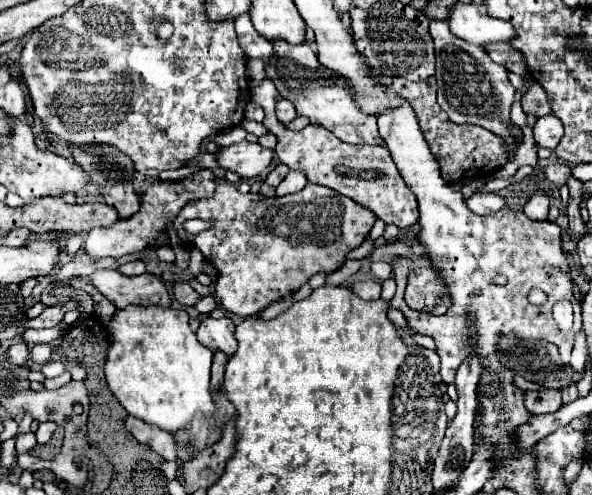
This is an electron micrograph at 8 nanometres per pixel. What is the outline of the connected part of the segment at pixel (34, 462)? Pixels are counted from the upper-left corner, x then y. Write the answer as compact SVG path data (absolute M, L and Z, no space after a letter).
M19 456L17 462L19 462L21 468L25 468L30 472L41 470L41 468L47 468L47 470L51 471L51 468L53 468L53 462L43 462L43 460L39 460L35 456Z

